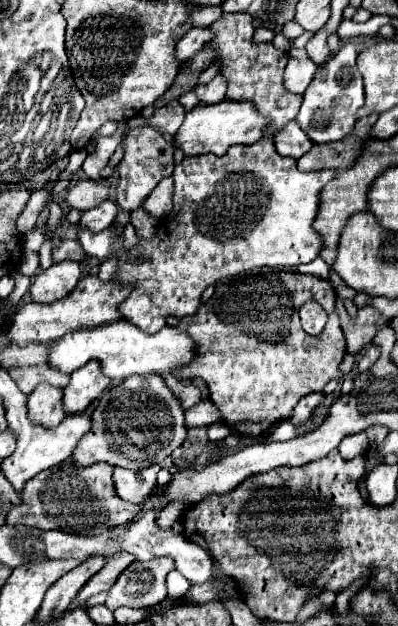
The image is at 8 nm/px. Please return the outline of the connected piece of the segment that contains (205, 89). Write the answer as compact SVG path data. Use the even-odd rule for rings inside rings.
M217 74L211 82L199 84L199 86L195 88L195 92L197 92L197 96L199 96L199 100L201 100L203 104L217 104L217 102L225 100L227 80L225 80L221 74Z

